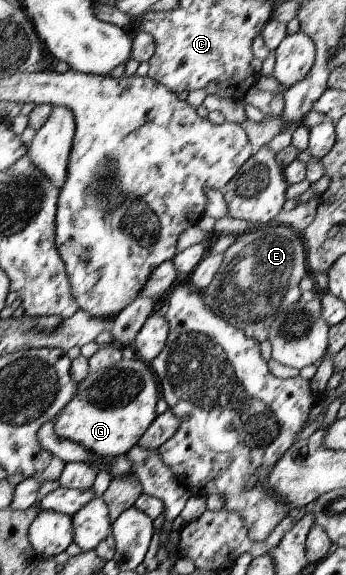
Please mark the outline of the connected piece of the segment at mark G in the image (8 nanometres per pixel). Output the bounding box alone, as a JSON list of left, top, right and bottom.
[53,356,160,458]

